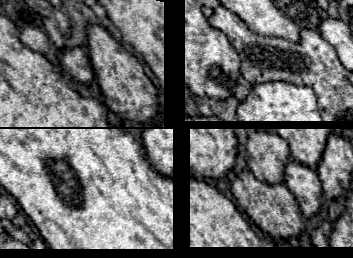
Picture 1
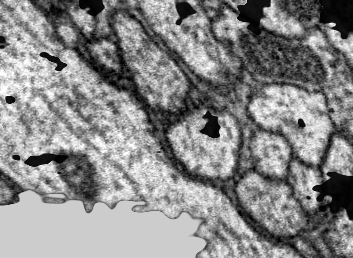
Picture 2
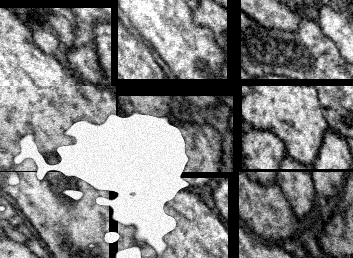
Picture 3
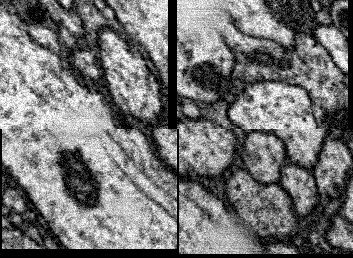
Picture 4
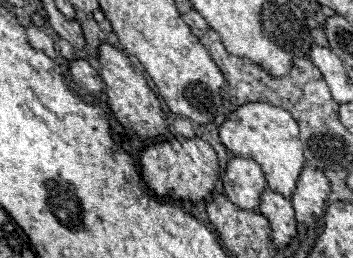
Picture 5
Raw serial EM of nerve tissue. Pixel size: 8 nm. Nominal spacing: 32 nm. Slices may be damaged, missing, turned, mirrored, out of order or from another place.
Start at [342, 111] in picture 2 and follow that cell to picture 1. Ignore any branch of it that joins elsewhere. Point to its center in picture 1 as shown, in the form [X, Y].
[312, 63]

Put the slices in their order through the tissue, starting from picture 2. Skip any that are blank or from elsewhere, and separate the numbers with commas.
2, 3, 1, 4, 5

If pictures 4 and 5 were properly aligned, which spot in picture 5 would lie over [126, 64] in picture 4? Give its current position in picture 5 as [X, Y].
[126, 78]

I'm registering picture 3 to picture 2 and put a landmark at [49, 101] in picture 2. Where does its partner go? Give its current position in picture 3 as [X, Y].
[34, 102]

